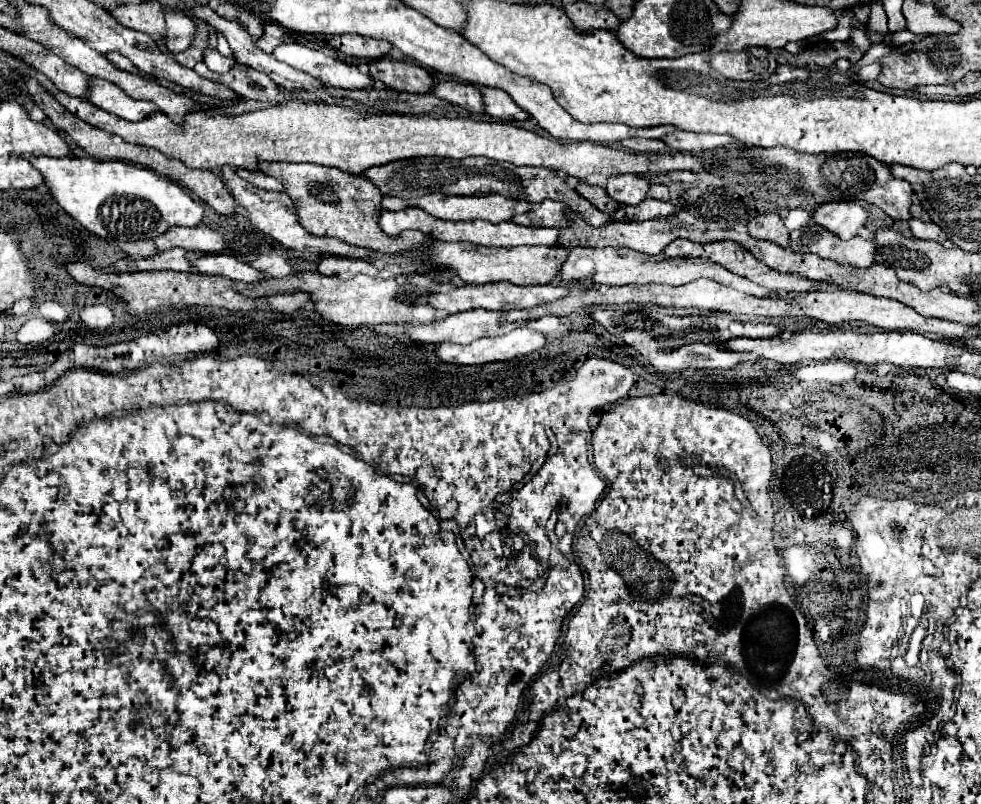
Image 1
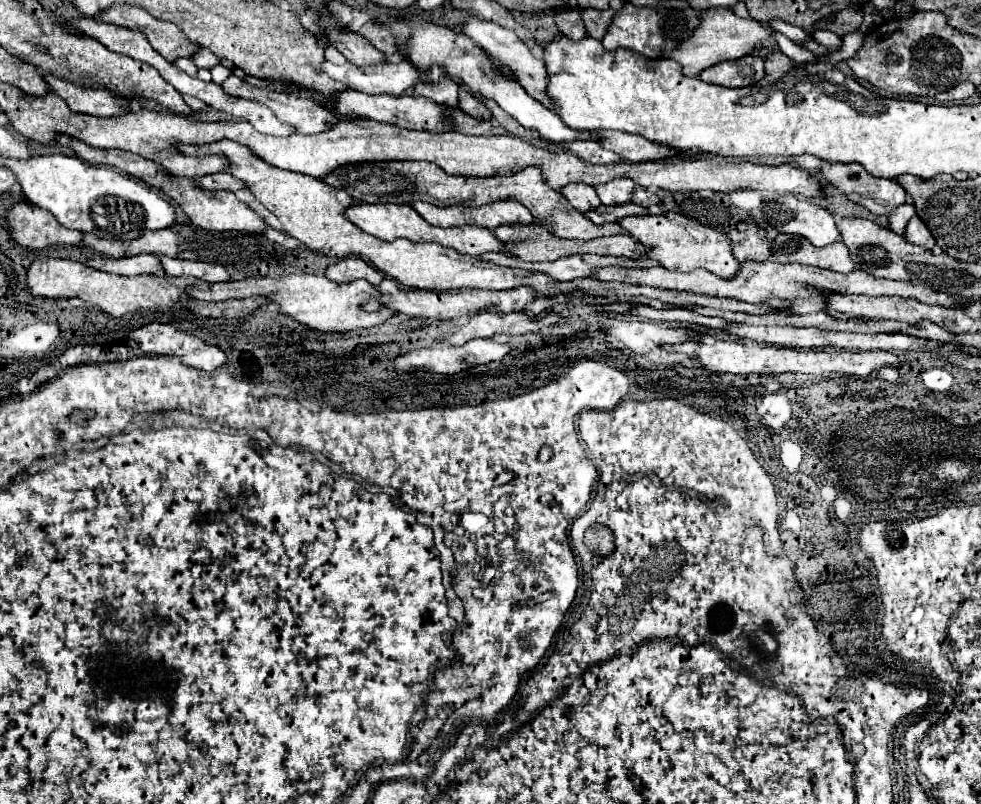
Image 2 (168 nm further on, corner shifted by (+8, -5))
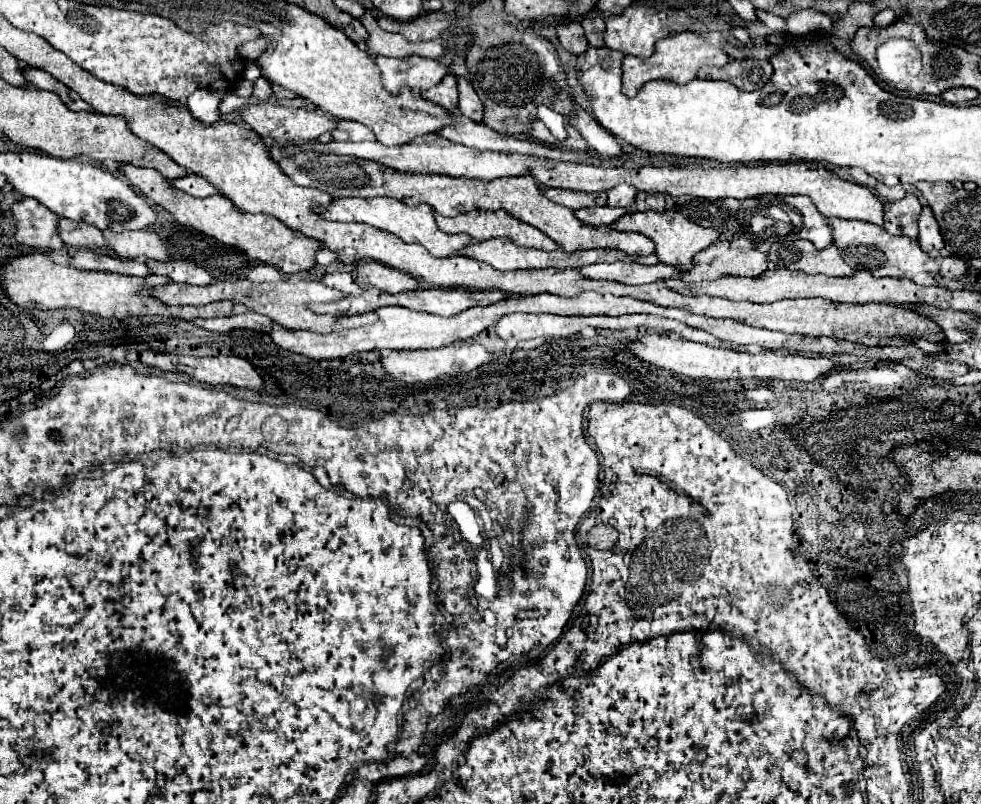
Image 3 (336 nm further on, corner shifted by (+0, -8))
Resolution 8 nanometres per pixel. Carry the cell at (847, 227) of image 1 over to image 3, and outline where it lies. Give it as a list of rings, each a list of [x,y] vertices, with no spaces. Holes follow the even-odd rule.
[[[757,196],[747,198],[737,214],[737,230],[753,240],[787,242],[787,240],[811,240],[817,250],[833,244],[833,228],[825,216],[821,216],[809,196]]]

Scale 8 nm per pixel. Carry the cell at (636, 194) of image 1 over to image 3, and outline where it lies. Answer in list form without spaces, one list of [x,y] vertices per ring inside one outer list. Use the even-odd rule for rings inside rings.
[[[629,184],[615,186],[615,188],[611,188],[607,192],[607,206],[611,206],[611,208],[615,208],[615,206],[627,208],[635,200],[635,194],[637,194],[637,190],[633,190],[633,186],[629,186]]]

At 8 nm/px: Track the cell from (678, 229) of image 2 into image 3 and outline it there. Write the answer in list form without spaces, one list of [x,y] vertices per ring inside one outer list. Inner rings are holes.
[[[667,210],[667,212],[631,212],[611,224],[615,230],[625,232],[639,232],[645,234],[649,240],[655,242],[655,254],[663,264],[671,264],[681,272],[689,272],[693,268],[693,256],[719,240],[719,232],[713,228],[697,226],[695,222],[687,220],[681,212]]]

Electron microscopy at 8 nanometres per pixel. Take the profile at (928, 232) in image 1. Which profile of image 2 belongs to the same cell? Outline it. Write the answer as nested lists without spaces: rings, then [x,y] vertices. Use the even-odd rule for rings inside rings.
[[[917,215],[913,219],[909,219],[907,229],[905,229],[905,239],[913,245],[921,245],[921,247],[927,247],[927,249],[931,249],[935,245],[933,235],[929,233],[925,223]]]

